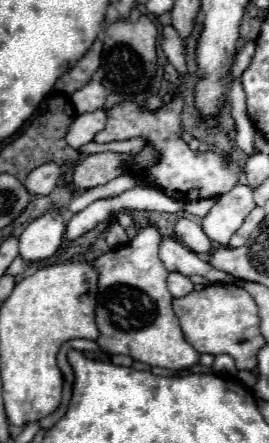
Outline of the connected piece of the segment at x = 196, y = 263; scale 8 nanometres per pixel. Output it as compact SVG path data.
M168 236L162 238L162 242L160 242L160 260L162 260L162 264L166 266L168 272L180 272L184 276L200 274L212 284L214 282L226 282L226 284L242 286L242 282L238 278L214 268L210 262L204 262L196 252L192 252L188 246L184 246L176 238L168 238Z

